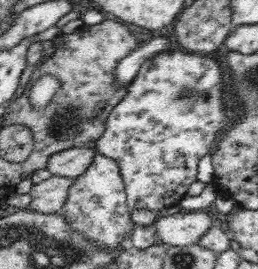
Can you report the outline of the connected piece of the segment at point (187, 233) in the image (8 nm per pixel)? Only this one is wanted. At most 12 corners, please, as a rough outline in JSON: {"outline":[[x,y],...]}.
{"outline":[[208,211],[168,213],[154,224],[169,247],[196,244],[215,222]]}

